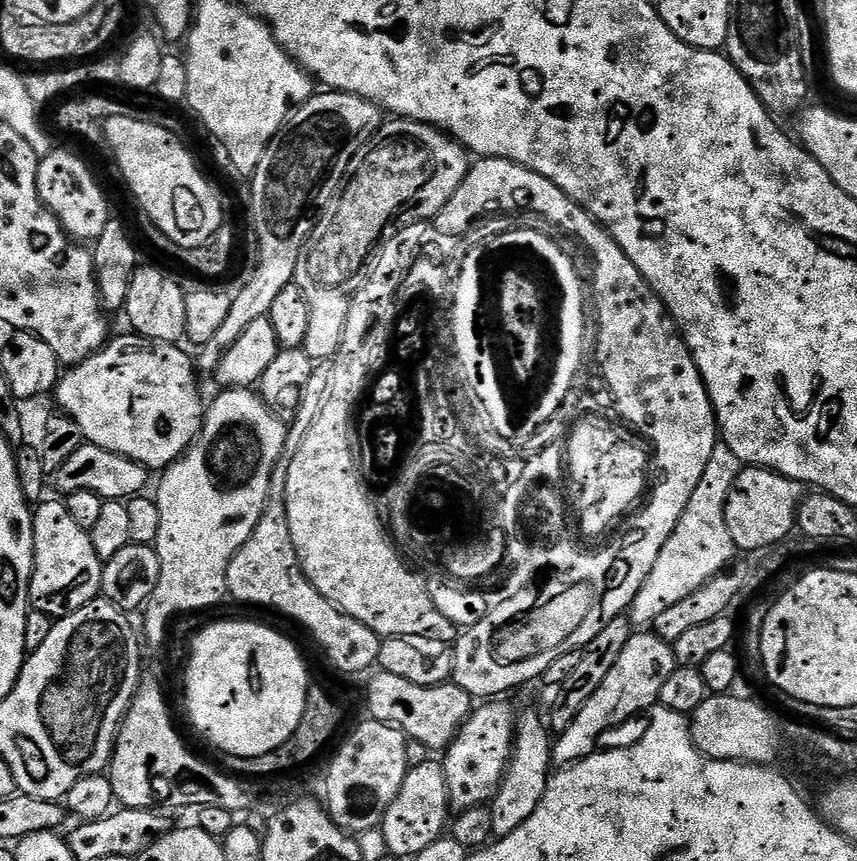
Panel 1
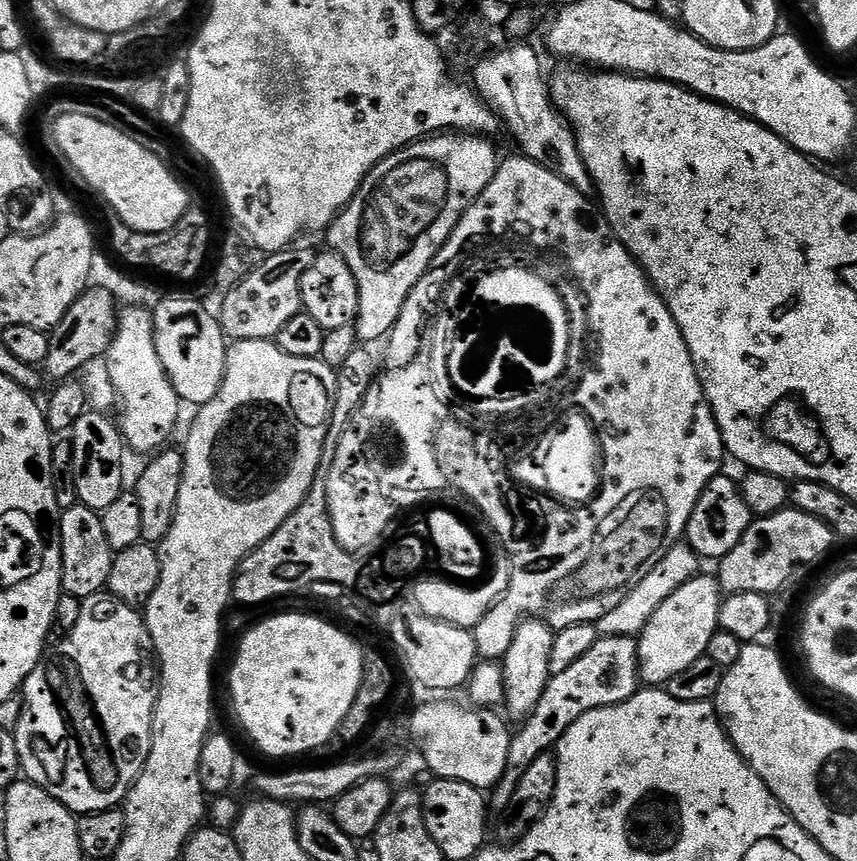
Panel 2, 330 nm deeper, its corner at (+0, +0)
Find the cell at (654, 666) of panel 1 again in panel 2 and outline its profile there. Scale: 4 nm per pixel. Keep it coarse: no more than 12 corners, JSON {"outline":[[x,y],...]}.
{"outline":[[715,575],[658,606],[638,637],[640,679],[666,686],[720,627]]}

